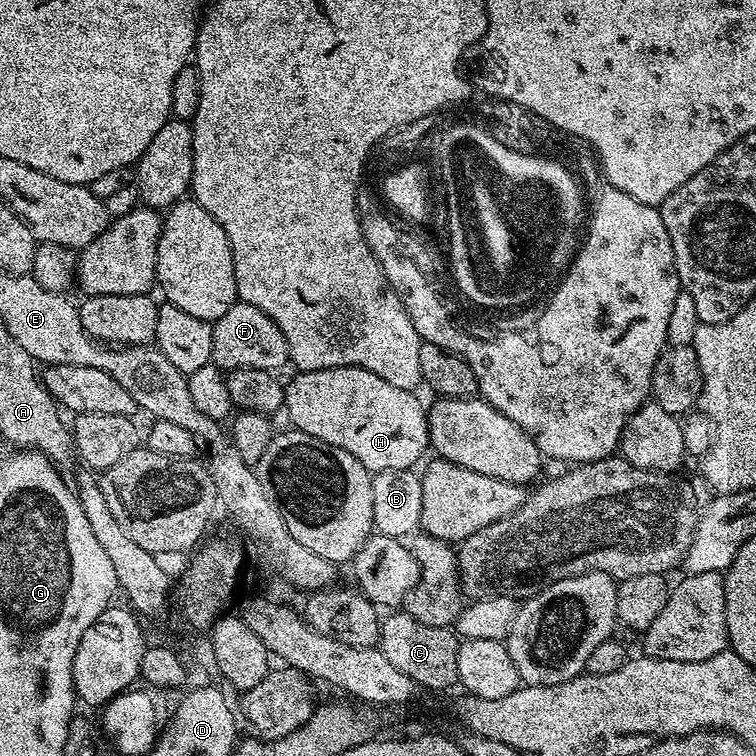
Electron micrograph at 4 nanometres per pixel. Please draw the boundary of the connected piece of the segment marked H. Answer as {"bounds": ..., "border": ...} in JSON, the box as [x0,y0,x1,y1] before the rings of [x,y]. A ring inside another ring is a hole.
{"bounds":[283,368,429,473],"border":[[[327,368],[326,370],[310,370],[309,372],[297,371],[295,375],[296,377],[292,381],[287,381],[283,407],[283,411],[288,412],[289,418],[292,419],[291,427],[295,431],[310,434],[330,446],[338,446],[342,450],[346,450],[346,454],[354,454],[354,458],[358,458],[358,462],[362,462],[362,466],[366,466],[371,473],[381,472],[382,470],[402,470],[403,468],[415,469],[416,463],[423,458],[424,451],[426,453],[429,451],[428,414],[425,405],[420,405],[419,395],[416,392],[398,390],[398,386],[390,386],[390,382],[385,382],[382,378],[378,378],[378,374],[374,374],[365,368]]]}

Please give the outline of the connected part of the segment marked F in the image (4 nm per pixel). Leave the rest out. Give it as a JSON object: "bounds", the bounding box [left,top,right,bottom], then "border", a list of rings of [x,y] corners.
{"bounds":[212,302,289,370],"border":[[[243,302],[234,303],[230,306],[230,310],[226,310],[226,314],[222,314],[222,318],[218,318],[212,324],[212,363],[225,370],[238,368],[277,370],[276,368],[289,363],[286,338],[282,338],[282,330],[278,330],[278,326],[274,326],[274,322],[266,318],[266,314],[258,310],[258,306],[250,306]]]}

